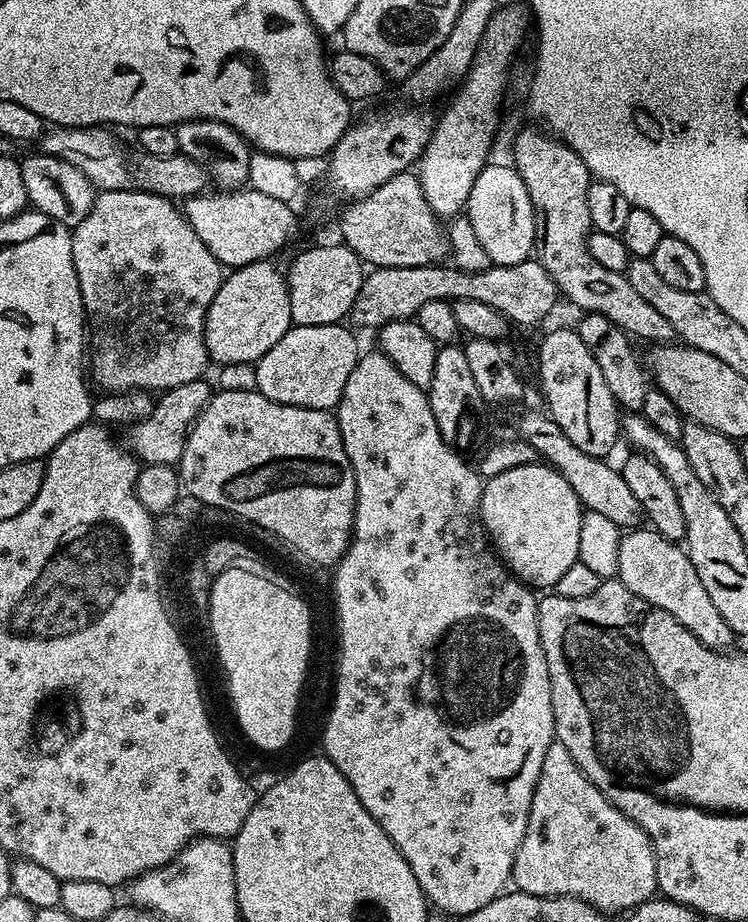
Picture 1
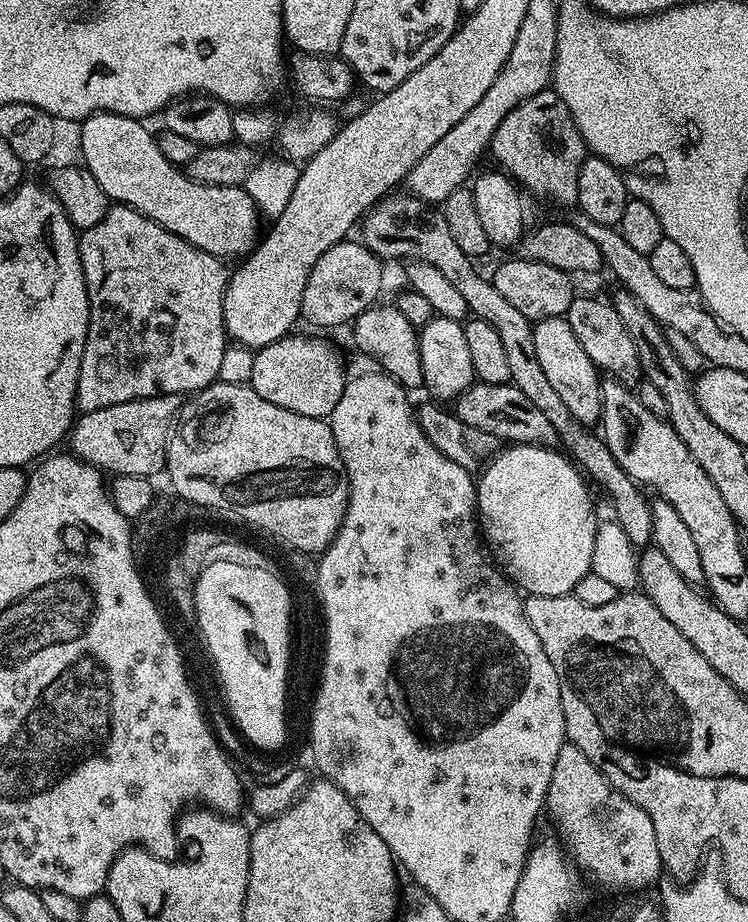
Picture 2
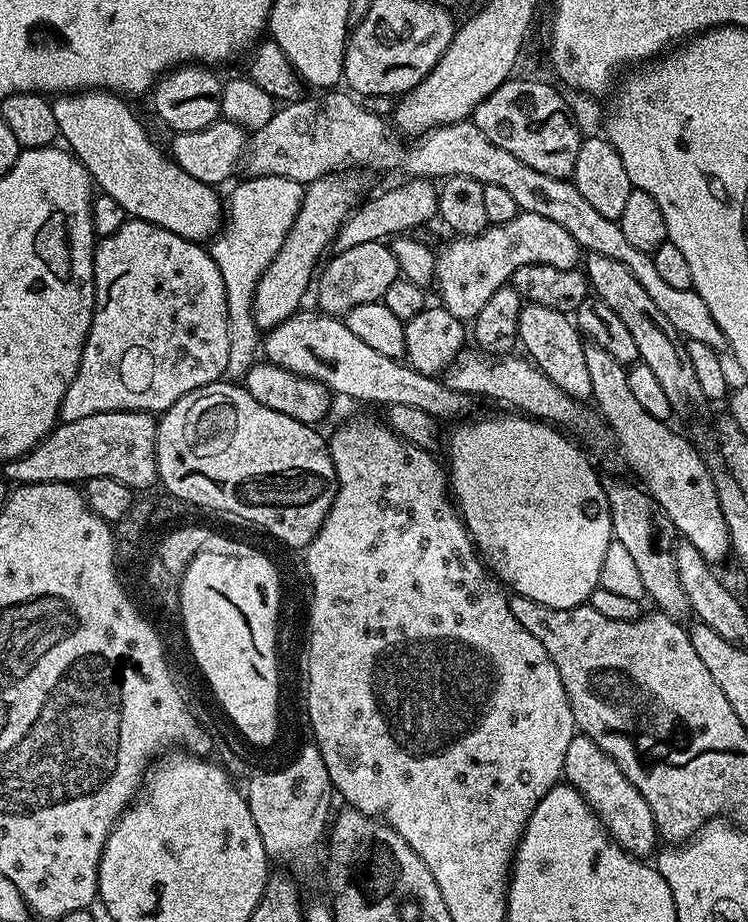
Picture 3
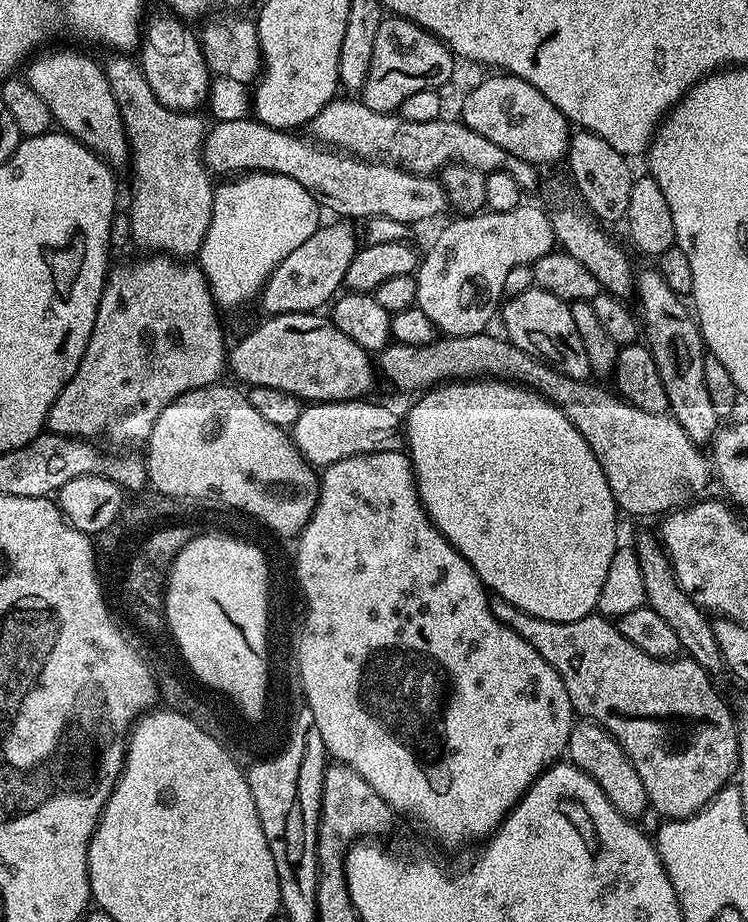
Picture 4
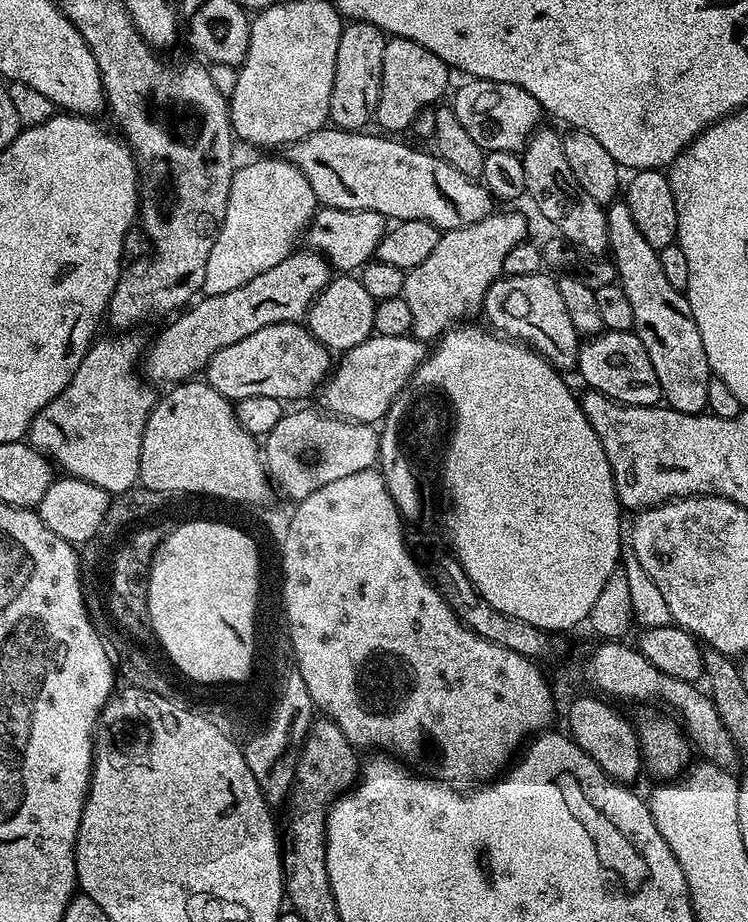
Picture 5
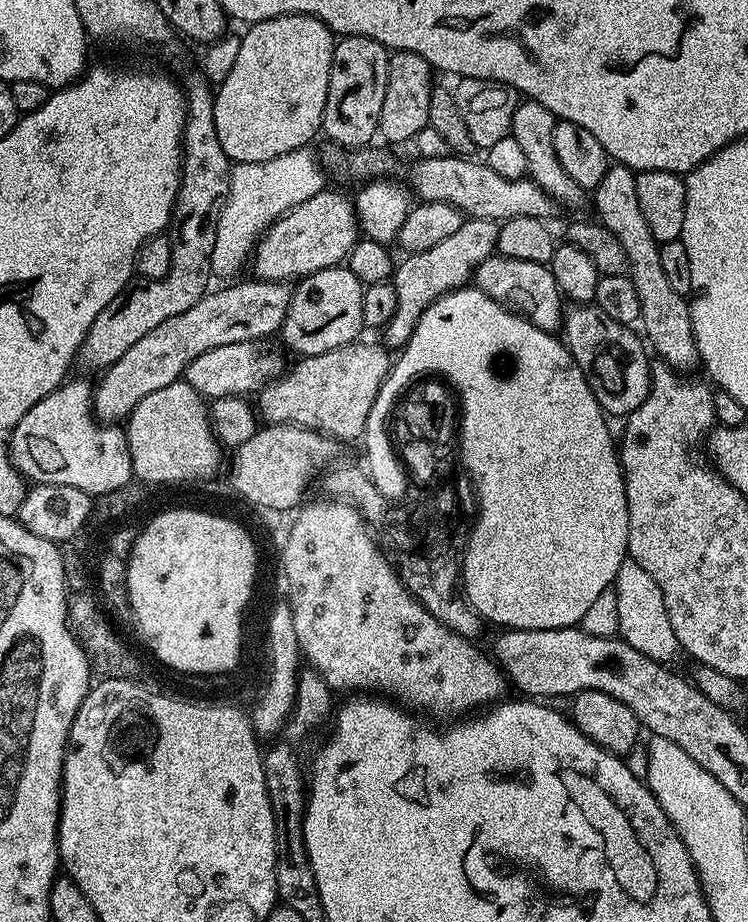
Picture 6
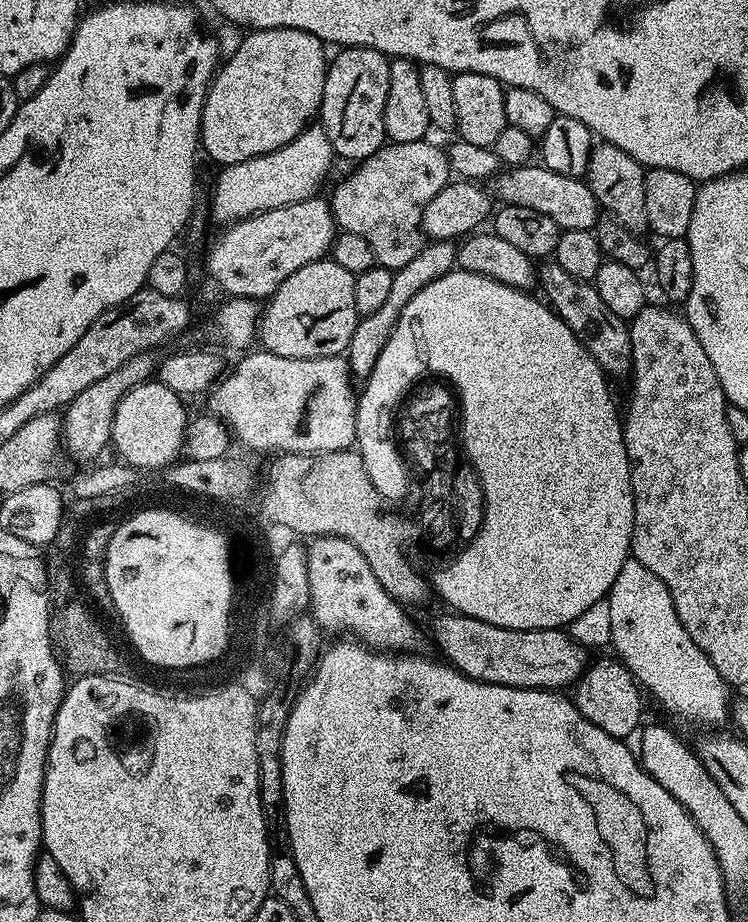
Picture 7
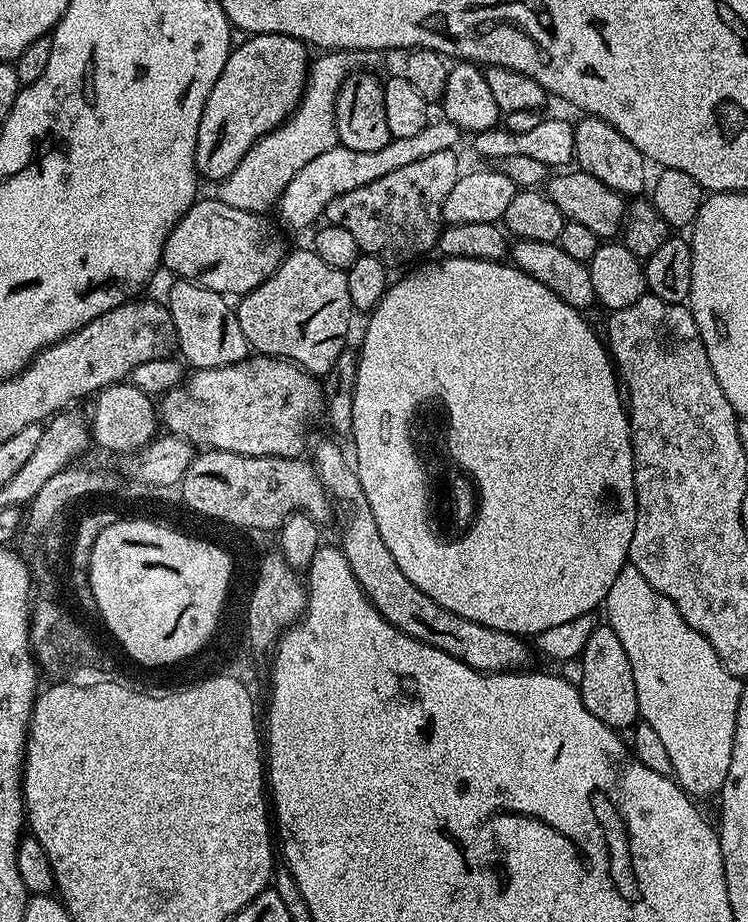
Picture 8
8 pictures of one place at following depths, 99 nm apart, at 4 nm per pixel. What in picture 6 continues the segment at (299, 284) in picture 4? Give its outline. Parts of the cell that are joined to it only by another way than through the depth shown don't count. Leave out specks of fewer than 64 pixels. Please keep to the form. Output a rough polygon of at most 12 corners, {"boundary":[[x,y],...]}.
{"boundary":[[285,281],[205,292],[103,369],[102,424],[181,379],[198,354],[275,337]]}

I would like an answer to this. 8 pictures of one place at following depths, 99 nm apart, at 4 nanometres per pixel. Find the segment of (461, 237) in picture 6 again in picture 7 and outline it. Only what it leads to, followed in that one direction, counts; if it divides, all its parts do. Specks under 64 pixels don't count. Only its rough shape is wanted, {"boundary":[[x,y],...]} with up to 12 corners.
{"boundary":[[425,243],[393,271],[390,295],[357,319],[346,353],[348,371],[374,370],[406,302],[456,268],[457,245]]}

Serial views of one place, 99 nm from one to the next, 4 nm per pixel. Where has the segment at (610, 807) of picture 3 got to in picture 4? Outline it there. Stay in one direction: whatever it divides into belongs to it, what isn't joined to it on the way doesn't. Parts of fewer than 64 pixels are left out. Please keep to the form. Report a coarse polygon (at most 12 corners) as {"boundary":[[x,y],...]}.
{"boundary":[[573,723],[566,756],[624,816],[649,811],[646,786],[601,724]]}

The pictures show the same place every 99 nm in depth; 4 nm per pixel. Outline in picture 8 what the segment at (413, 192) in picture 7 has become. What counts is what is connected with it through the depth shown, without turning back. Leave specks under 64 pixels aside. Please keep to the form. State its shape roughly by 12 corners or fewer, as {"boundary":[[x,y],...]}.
{"boundary":[[438,151],[325,212],[395,268],[437,247],[462,174]]}

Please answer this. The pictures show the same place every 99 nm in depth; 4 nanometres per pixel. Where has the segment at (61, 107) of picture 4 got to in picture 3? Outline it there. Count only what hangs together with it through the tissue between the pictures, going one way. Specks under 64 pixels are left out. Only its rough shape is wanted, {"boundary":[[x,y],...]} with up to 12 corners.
{"boundary":[[107,90],[52,100],[59,139],[129,217],[211,241],[226,215]]}

